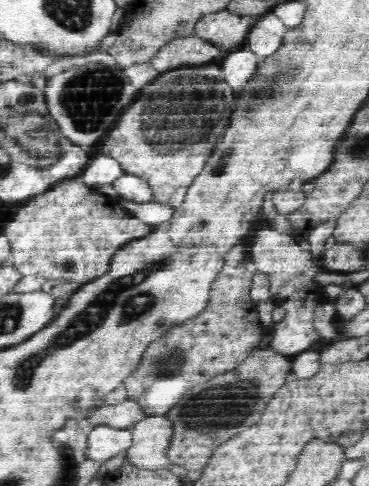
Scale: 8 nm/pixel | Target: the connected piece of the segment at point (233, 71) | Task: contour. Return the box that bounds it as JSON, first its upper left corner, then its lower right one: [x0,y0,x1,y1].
[219,45,258,89]

